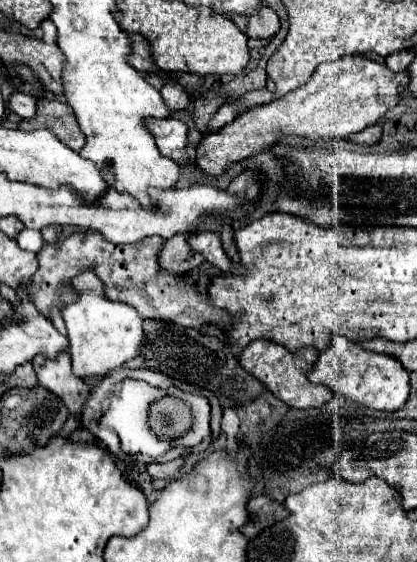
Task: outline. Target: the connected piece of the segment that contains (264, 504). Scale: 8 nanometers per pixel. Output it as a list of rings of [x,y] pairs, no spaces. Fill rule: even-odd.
[[[260,495],[260,497],[252,497],[248,503],[248,511],[250,511],[250,523],[246,523],[240,531],[246,537],[256,537],[260,531],[264,531],[266,527],[282,521],[288,511],[282,503]]]

